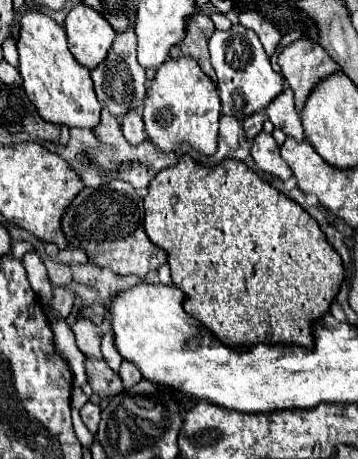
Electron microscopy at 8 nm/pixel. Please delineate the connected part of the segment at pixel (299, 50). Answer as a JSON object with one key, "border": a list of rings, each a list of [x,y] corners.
{"border":[[[301,38],[283,48],[279,54],[279,66],[295,94],[295,108],[297,112],[303,110],[311,90],[335,72],[341,72],[341,66],[329,58],[327,50],[313,40]]]}

